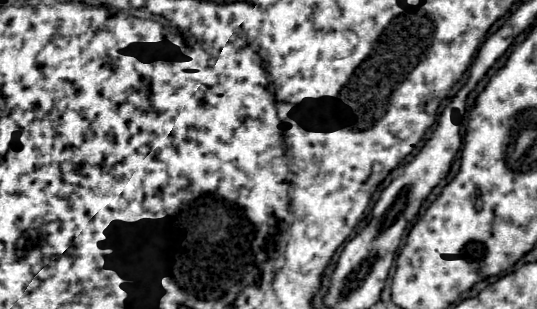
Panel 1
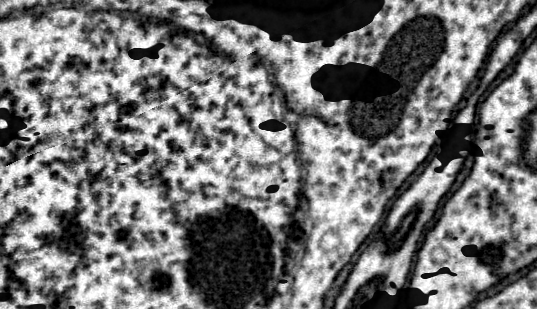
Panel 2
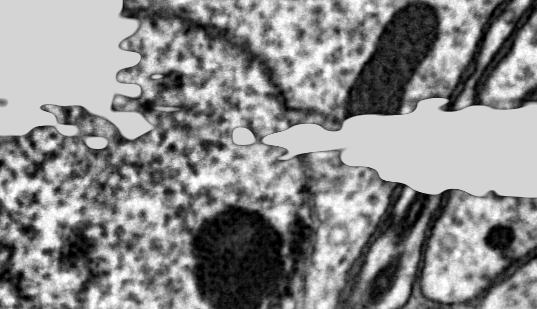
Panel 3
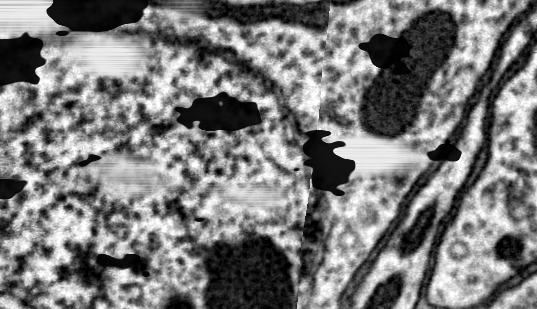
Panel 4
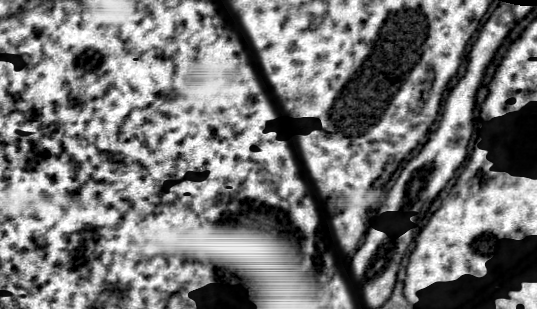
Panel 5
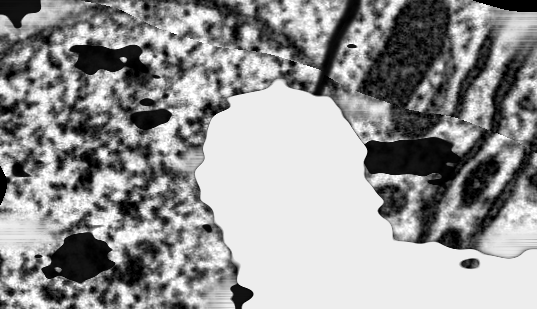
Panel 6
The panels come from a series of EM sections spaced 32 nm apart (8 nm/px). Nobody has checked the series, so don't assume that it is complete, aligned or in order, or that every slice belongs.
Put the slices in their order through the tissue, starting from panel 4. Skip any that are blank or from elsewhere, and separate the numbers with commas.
4, 2, 3, 1, 5, 6

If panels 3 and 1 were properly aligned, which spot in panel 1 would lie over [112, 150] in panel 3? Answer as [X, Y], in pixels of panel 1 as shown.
[77, 148]

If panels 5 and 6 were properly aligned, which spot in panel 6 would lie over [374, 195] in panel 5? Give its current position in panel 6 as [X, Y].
[430, 193]

